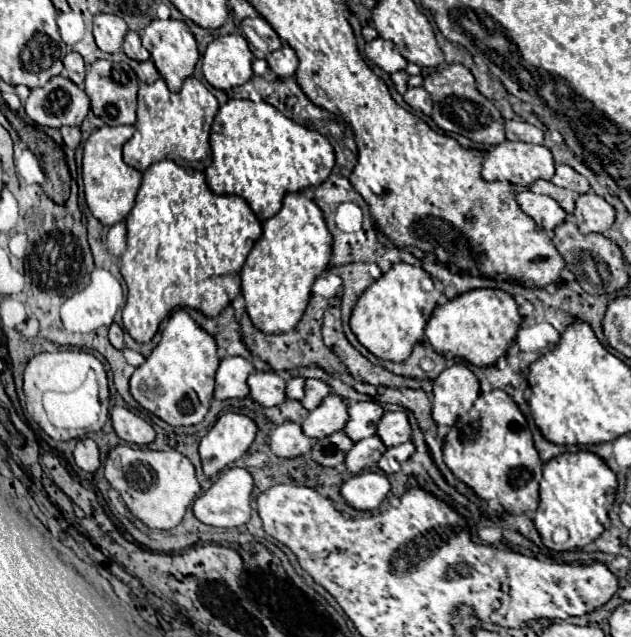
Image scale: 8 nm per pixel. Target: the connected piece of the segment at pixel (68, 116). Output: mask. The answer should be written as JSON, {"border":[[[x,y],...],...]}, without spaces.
{"border":[[[52,77],[44,87],[32,89],[24,103],[26,115],[40,127],[80,127],[90,111],[86,93],[68,77]]]}

